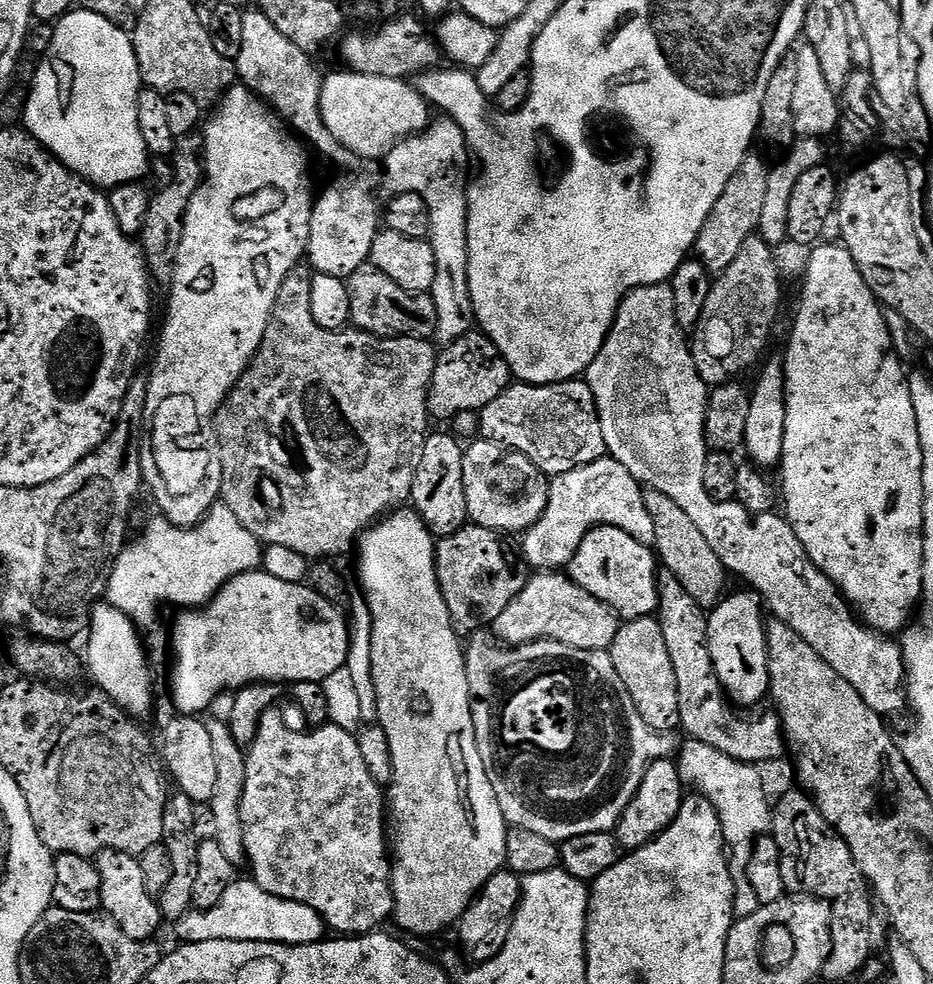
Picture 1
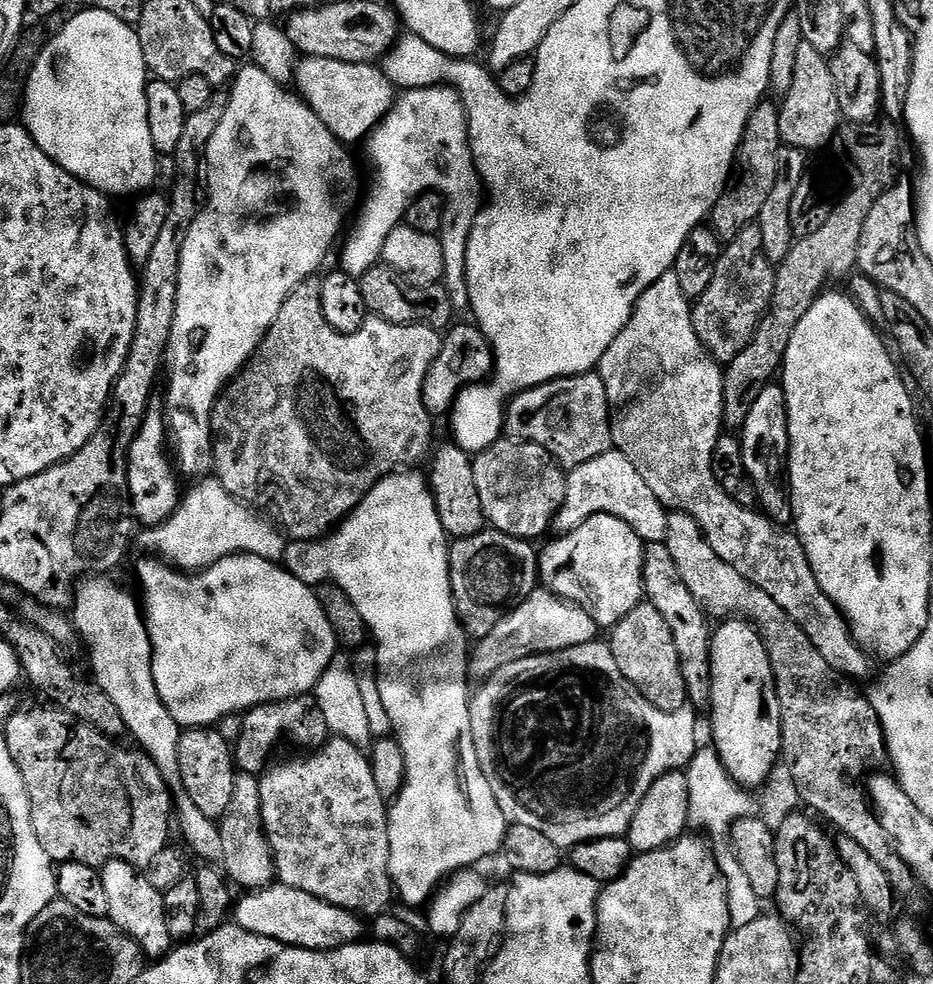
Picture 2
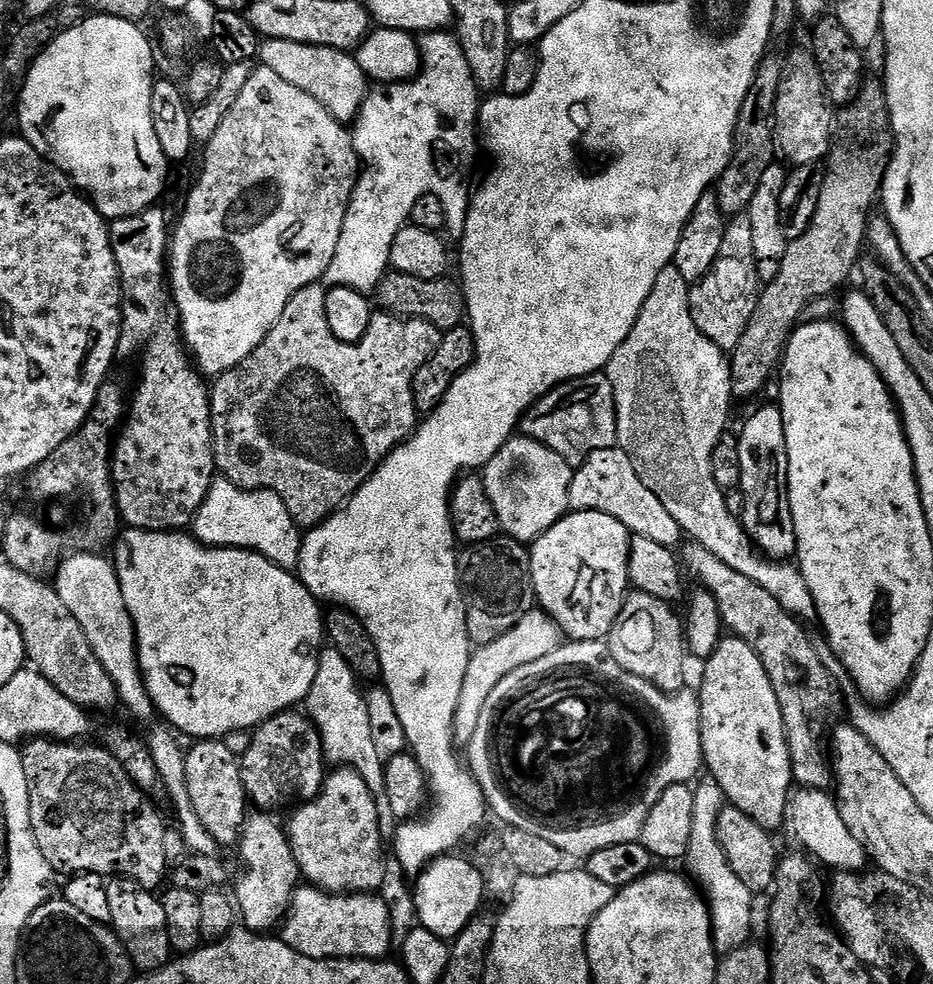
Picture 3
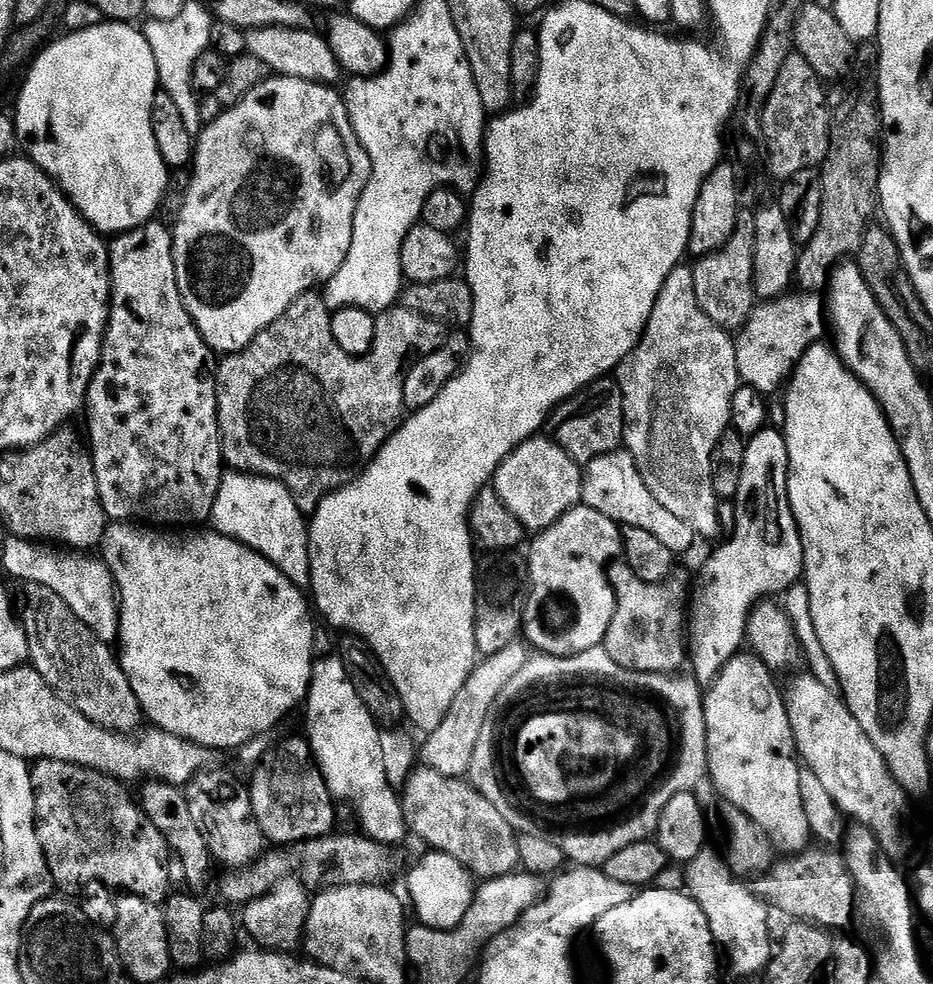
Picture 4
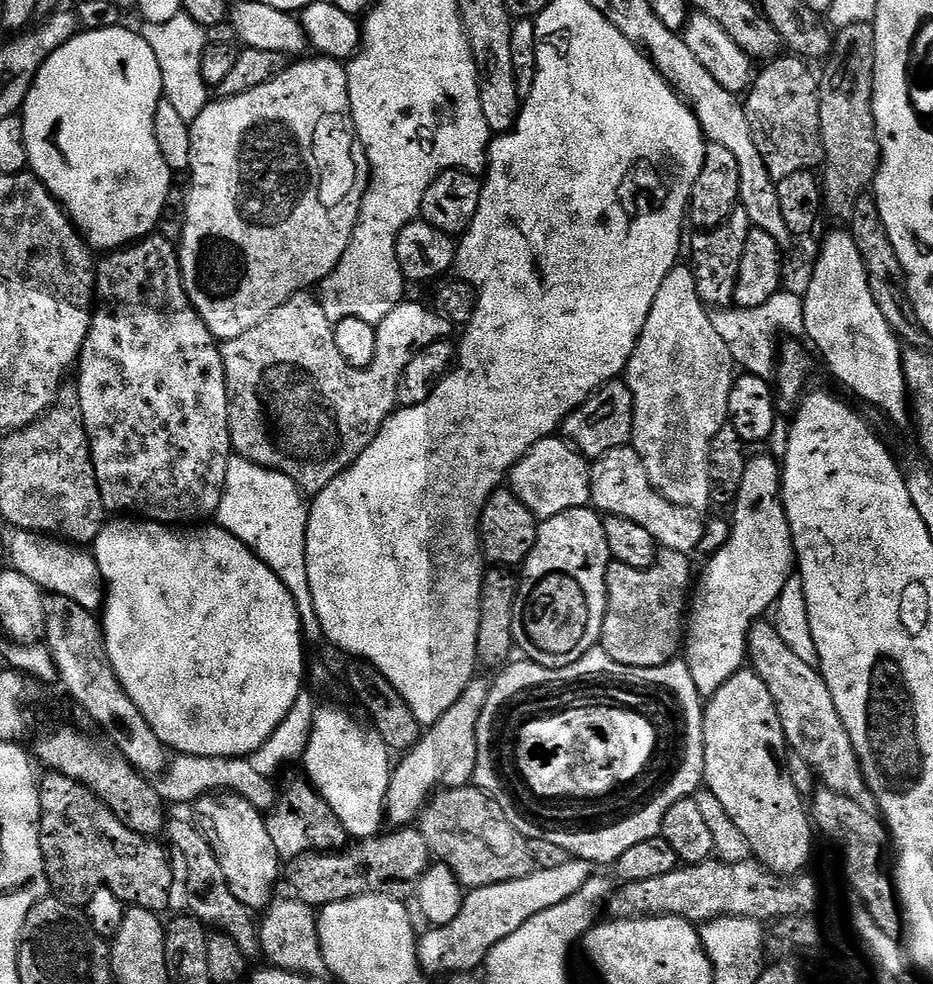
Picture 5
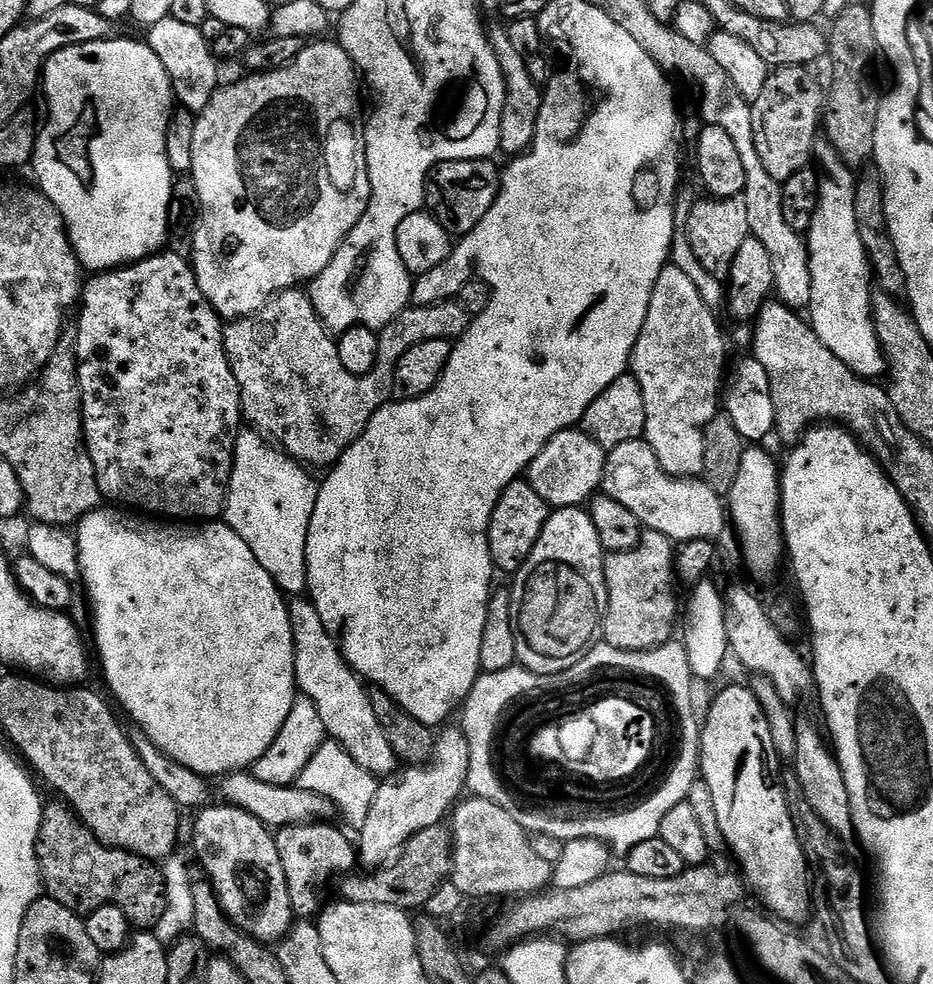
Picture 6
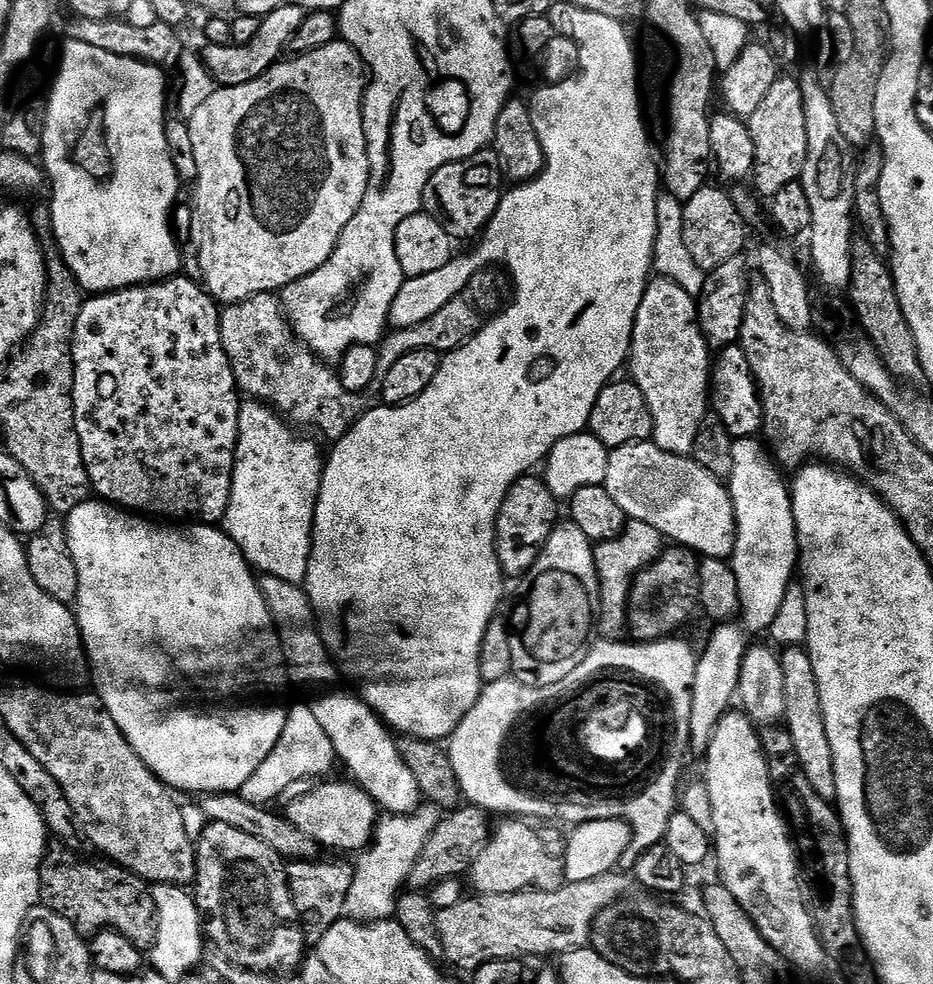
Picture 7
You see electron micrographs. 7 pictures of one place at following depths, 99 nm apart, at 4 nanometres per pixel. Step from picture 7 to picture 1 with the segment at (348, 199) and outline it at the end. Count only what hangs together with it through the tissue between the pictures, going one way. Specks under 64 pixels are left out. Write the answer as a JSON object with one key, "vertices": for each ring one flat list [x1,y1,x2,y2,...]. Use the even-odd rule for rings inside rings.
{"vertices":[[236,82,229,88,226,95,215,105,212,117,207,117,202,128,204,146,202,149,202,163,204,165,204,179,201,188,194,194,184,219,184,233,182,246,178,246,176,266,172,270,172,282,168,296,168,317,164,320,164,329,160,332,160,349,156,352,156,361,152,364,152,372,148,376,148,401,146,410,150,413,146,432,146,463,142,468,142,476,152,487,152,496,161,508,163,519,169,520,179,528,192,528,201,524,204,515,221,499,222,486,222,458,220,457,220,443,216,437,216,411,230,394,230,390,238,382,238,378,248,368,248,363,254,359,260,349,262,338,266,334,268,319,272,316,272,307,278,298,278,290,287,276,293,275,299,260,305,259,310,238,310,218,314,203,312,180,308,177,308,156,304,153,305,145,285,125,279,116,260,99,259,95,251,92,245,84]]}

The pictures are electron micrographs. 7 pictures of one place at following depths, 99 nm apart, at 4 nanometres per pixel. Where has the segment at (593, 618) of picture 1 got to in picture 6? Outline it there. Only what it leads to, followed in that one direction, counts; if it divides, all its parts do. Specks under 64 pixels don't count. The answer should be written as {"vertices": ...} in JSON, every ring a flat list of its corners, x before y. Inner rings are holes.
{"vertices":[[460,726,447,728,439,733,436,753,428,763,405,767,405,772,397,771,379,785,366,822,358,829,358,860,365,864,365,869,379,870,391,864,414,834,441,823,465,795,470,770,469,743]]}

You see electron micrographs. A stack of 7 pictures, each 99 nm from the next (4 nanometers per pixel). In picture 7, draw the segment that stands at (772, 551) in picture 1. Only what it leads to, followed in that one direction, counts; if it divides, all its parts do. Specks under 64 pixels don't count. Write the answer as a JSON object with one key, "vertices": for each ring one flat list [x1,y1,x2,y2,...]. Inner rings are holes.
{"vertices":[[664,276,649,279,648,289,644,291,642,306,634,318,632,331,632,351,630,353,630,379,638,385,648,403,652,415,652,440,659,448,670,454,692,456,694,438,698,438,698,426,710,412,710,377,713,357,706,338,700,329,700,310,697,297,688,294,682,286]]}

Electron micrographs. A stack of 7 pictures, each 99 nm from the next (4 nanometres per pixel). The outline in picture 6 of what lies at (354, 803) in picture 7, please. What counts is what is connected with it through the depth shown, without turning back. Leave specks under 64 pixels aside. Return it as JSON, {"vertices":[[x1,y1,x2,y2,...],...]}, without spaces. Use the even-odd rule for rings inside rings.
{"vertices":[[248,770,229,772,228,775,219,777,218,796,225,803,254,814,254,818,258,818,269,830,279,830,291,824,328,822,338,812,337,806,325,797,297,786,270,786,266,782,258,782,258,778,254,778]]}

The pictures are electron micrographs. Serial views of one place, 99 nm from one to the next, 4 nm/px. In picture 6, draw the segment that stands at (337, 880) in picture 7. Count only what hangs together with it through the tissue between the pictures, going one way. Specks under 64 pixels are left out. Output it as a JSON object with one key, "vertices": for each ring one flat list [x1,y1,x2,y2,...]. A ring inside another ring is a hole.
{"vertices":[[313,822,310,824,291,824,279,829,275,833,276,845,282,858,282,870,286,870,286,886,290,894,290,906,292,907,293,917,300,920,312,920,319,917,325,907,324,887,337,878,343,878,353,871,352,867,358,864,358,848,352,840,340,828,335,828,332,822]]}

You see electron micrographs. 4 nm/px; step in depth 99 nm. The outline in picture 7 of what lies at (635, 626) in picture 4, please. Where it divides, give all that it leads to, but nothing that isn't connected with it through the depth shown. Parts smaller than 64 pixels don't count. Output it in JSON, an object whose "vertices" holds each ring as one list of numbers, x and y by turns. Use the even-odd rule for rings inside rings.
{"vertices":[[628,520,614,538,599,541,594,548,594,562,600,583,598,632,604,638,616,638,629,623,629,596,633,580,646,567,660,558,666,549,666,538,646,522]]}

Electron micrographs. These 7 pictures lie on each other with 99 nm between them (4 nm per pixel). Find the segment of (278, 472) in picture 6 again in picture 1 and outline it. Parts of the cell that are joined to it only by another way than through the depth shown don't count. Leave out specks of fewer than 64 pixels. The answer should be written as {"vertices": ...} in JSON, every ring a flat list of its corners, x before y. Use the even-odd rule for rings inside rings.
{"vertices":[[217,502,203,522,192,528,179,528,157,518,134,540,125,543,114,562,106,600,128,615,140,630,155,626,163,604,177,604,180,610,199,609,213,600,226,582,238,574,257,571,264,562,265,545,222,502]]}

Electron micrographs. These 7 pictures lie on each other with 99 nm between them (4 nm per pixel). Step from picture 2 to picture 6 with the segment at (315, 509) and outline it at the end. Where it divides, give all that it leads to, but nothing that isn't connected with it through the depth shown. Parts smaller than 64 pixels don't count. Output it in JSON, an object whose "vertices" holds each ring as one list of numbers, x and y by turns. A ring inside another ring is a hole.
{"vertices":[[295,287,273,296,254,314,231,321,224,329,224,349,234,370,234,378,238,382,243,419,247,423,249,420,252,423,249,425,255,431,265,438,271,438,298,463,312,470,328,470,340,461,342,454,364,433,376,411,389,403,394,370,402,354,406,354,410,346,418,346,418,342,459,341,469,323,467,310,455,299,444,300,440,304,409,306,386,327,379,329,378,362,374,370,370,370,370,374,365,376,355,376,350,374,350,370,346,370,346,366,342,366,336,340,324,327,320,315,312,308,312,299,299,287]]}

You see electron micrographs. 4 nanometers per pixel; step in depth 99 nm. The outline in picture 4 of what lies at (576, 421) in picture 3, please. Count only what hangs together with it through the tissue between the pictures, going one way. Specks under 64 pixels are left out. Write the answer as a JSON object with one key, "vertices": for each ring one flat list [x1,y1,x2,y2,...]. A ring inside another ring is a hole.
{"vertices":[[612,378,595,380,553,410,546,432,581,466,602,454,617,451,624,443,624,399,620,385]]}

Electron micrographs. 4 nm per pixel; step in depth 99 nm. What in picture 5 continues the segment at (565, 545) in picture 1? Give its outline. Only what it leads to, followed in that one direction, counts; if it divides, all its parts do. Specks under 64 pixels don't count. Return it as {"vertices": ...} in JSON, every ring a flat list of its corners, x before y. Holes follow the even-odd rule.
{"vertices":[[631,446,610,450,610,454,601,456,595,461,592,468,592,504,595,511,601,514,625,516,630,518,630,522,638,522,638,526,650,530,650,534,656,539,660,548,669,548,670,550,692,554,697,551,703,540,705,521,700,521,701,517,693,512,691,508,679,508,677,504,670,502,653,486,644,469,644,459]]}

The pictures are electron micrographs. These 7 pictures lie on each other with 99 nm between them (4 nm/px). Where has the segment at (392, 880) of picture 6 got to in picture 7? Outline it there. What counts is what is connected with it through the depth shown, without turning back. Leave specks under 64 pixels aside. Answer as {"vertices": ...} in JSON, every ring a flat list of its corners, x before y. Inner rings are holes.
{"vertices":[[461,806,451,814,445,815,440,821,440,825,434,830,434,834,430,834,430,838,426,842,426,846,422,846,422,854,418,858,418,862,414,866,410,877,410,884,416,890,428,890,433,886,441,884,443,880,451,880,460,878,469,871,470,865,476,858,476,853,483,848,490,835,490,824,488,828,489,813,480,807]]}

